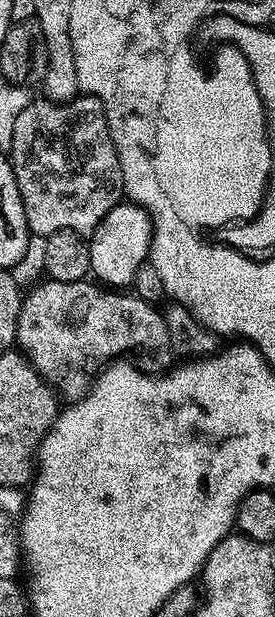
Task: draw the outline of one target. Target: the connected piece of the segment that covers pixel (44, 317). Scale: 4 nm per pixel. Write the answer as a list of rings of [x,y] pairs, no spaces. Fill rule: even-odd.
[[[50,279],[45,282],[32,288],[30,292],[25,292],[18,318],[16,343],[31,365],[63,400],[77,401],[85,397],[103,368],[111,361],[125,356],[122,355],[125,351],[139,351],[140,354],[146,355],[152,366],[162,367],[158,369],[171,366],[172,342],[166,328],[167,320],[162,311],[158,312],[159,308],[155,304],[145,303],[133,293],[122,295],[126,293],[118,289],[107,289],[94,281],[65,283]]]

